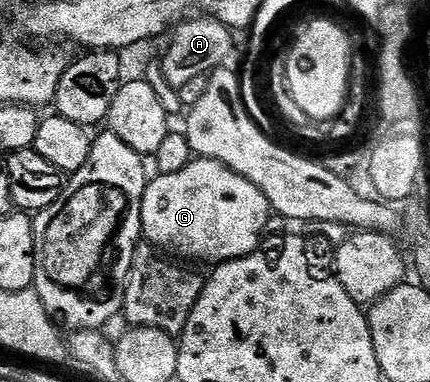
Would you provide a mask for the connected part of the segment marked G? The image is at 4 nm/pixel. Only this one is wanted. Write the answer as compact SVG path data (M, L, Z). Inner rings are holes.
M205 158L191 159L182 170L155 177L147 183L142 199L145 243L183 261L203 260L209 266L258 251L272 209L266 195L248 178L218 160Z

